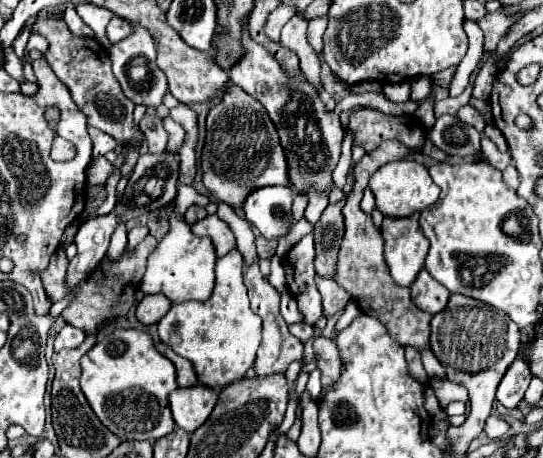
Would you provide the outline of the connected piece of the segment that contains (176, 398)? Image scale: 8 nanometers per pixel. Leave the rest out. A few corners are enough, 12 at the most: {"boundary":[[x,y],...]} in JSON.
{"boundary":[[217,390],[169,394],[175,424],[193,434],[213,412]]}

